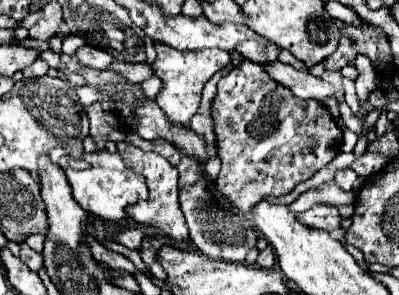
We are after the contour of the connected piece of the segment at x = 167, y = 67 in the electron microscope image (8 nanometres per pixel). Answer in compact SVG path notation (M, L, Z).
M155 43L157 59L153 63L155 75L163 81L163 89L157 93L157 105L165 111L169 121L177 125L189 125L191 117L197 113L201 103L201 91L205 83L213 77L215 71L229 65L229 53L221 49L203 49L203 51L177 51L169 45Z

